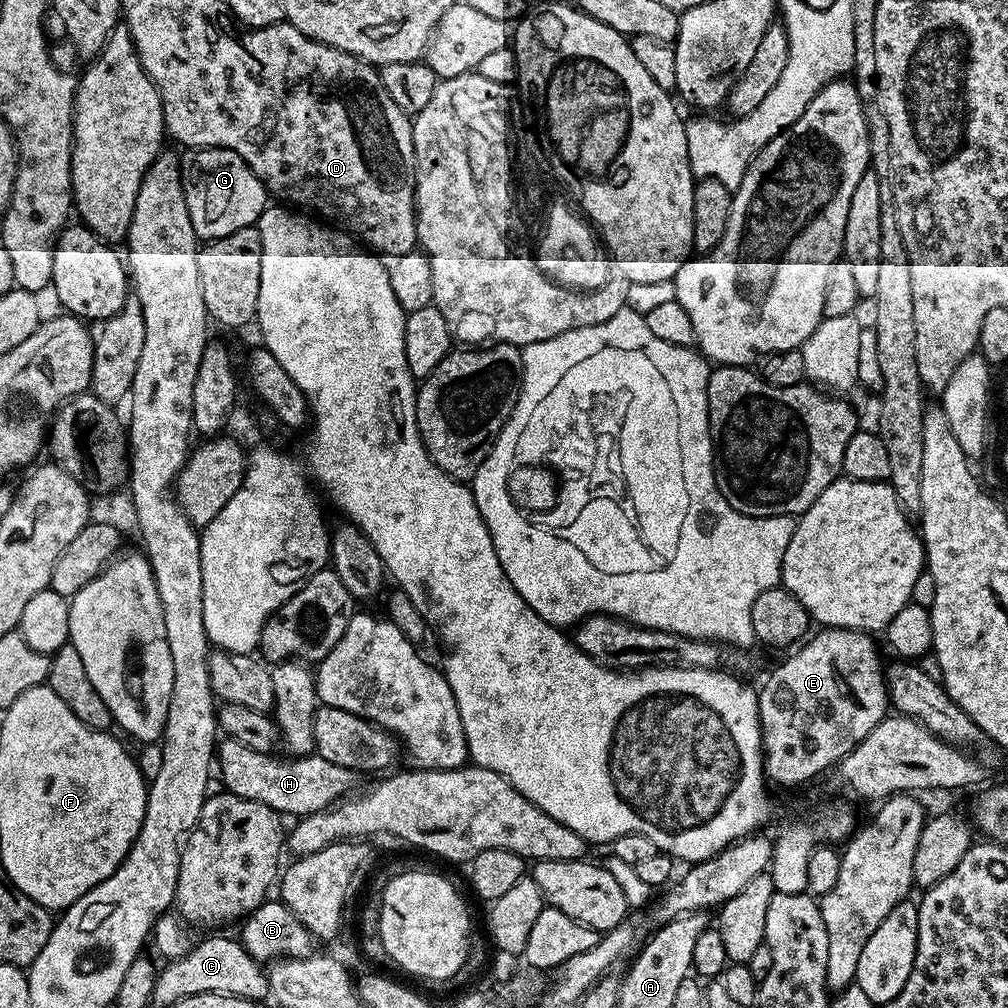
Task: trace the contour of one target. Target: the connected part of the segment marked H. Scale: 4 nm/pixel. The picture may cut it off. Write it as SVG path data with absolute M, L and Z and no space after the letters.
M227 738L219 741L214 753L215 763L220 768L220 780L227 791L247 800L257 800L270 806L285 817L299 818L321 812L345 799L353 791L357 777L346 766L334 766L326 758L315 754L279 760L279 755L250 750L242 742Z

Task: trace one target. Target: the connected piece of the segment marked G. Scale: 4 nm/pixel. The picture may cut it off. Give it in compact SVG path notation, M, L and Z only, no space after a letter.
M197 148L183 153L180 177L190 210L190 222L201 241L211 242L234 234L234 230L253 227L264 213L270 197L264 183L229 148Z

